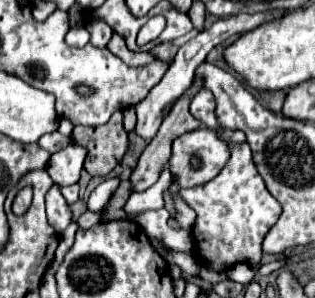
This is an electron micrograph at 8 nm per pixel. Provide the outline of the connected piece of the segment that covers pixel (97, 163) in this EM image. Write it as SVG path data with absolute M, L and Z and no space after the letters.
M122 111L114 112L108 124L96 128L76 126L72 130L72 142L88 150L84 164L90 176L108 174L128 150L128 134L124 130Z

